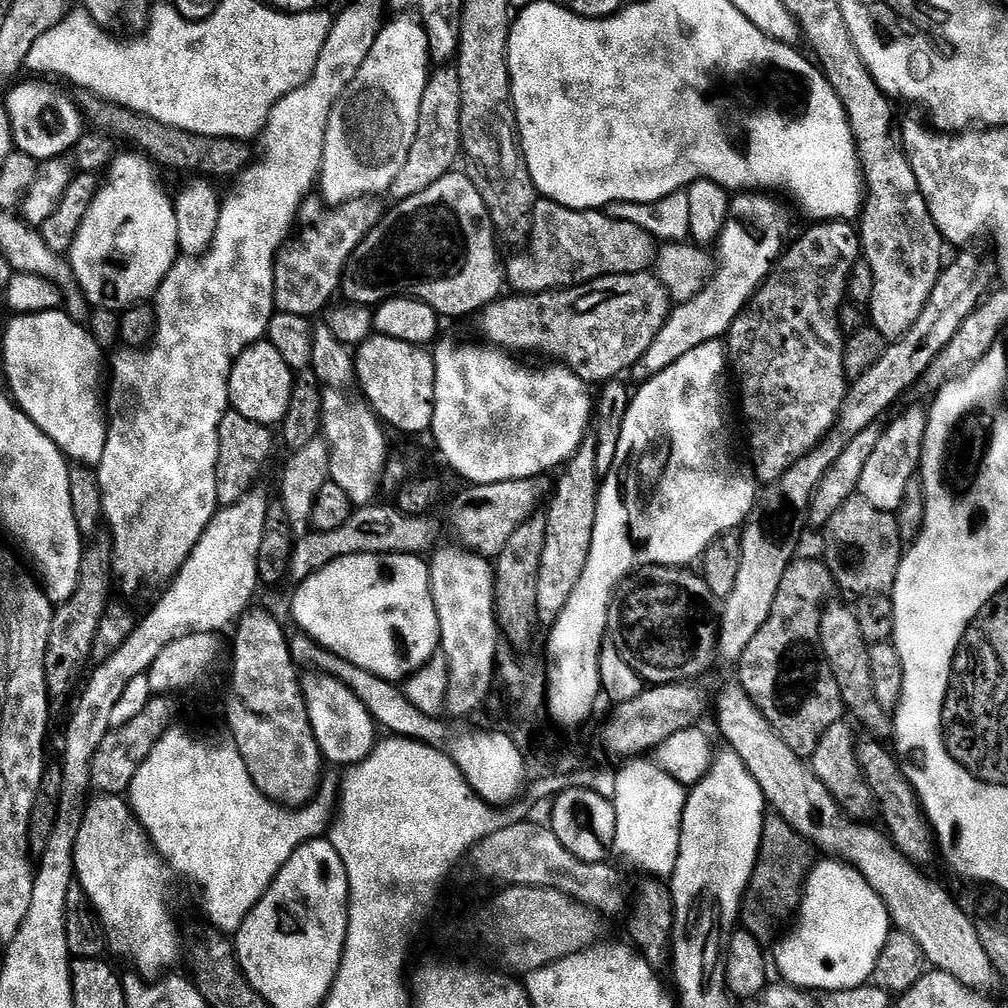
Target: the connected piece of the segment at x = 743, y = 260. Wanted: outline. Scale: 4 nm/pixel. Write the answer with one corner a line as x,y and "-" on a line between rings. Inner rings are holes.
756,194
753,196
756,197
745,206
740,220
735,220
735,218
729,219
720,235
718,241
718,249
720,248
720,273
716,277
713,275
707,281
704,290
696,298
679,305
675,309
670,322
665,324
659,332
651,337
652,345
650,350
646,350
642,361
643,367
649,368
649,373
655,374
662,371
666,366
678,362
678,358
682,358
682,354
690,354
690,350
694,350
706,342
727,337
726,334
731,330
732,323
739,318
740,311
751,300
753,303
754,297
764,287
768,277
773,275
774,269
777,267
778,261
786,248
786,243
784,244
784,224
780,221
780,216
776,213
775,206
764,197
767,195

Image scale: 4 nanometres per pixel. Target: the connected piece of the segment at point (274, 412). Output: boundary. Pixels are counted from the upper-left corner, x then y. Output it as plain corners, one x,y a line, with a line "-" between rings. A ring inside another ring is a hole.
257,341
238,357
232,367
228,383
231,403
248,421
265,426
279,425
291,408
295,377
293,368
282,358
273,341

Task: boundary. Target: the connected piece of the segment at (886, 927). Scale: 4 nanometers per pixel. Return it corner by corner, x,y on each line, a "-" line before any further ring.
827,859
824,863
818,865
814,870
813,868
807,873
805,883
802,888
801,902
798,906
798,924
791,934
786,937
774,950
776,956
776,968
785,981
782,981
785,985
792,985
796,988
802,988
804,990
816,990
818,994
825,994
830,992
847,991
848,989
857,989
861,986
867,985
874,975
874,970
879,962
879,958
884,949
889,945
890,932
892,933
891,918
888,910
881,897
877,894
873,888
867,883
867,881
860,876
854,866
835,860

